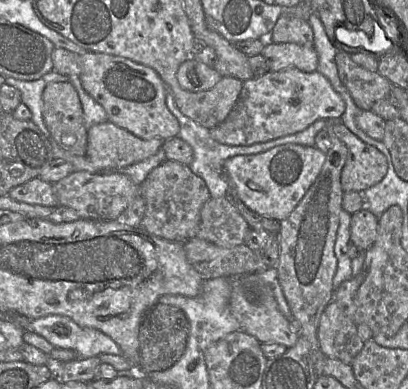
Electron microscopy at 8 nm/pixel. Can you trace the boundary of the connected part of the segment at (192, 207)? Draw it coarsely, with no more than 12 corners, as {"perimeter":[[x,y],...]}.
{"perimeter":[[167,159],[140,184],[140,228],[196,237],[211,198],[188,165]]}

